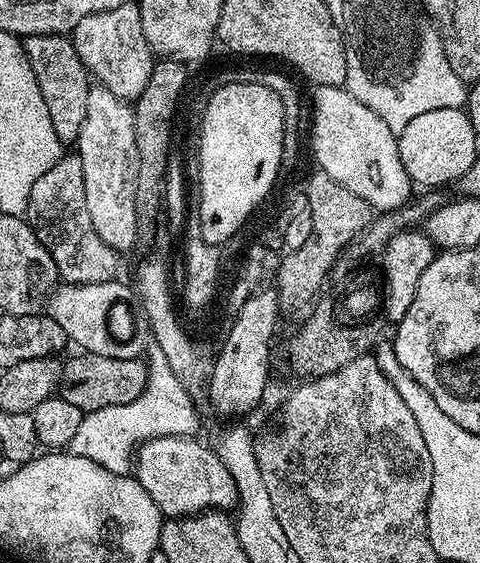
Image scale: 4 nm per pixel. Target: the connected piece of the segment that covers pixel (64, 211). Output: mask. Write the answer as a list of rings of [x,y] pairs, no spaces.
[[[67,152],[62,158],[33,184],[33,192],[29,192],[29,204],[27,205],[26,220],[33,228],[37,240],[53,256],[53,264],[57,264],[59,277],[64,283],[80,286],[81,284],[97,284],[109,282],[116,277],[115,269],[119,266],[120,255],[93,228],[93,216],[89,216],[89,204],[85,204],[85,176],[81,172],[81,160],[78,153]]]

